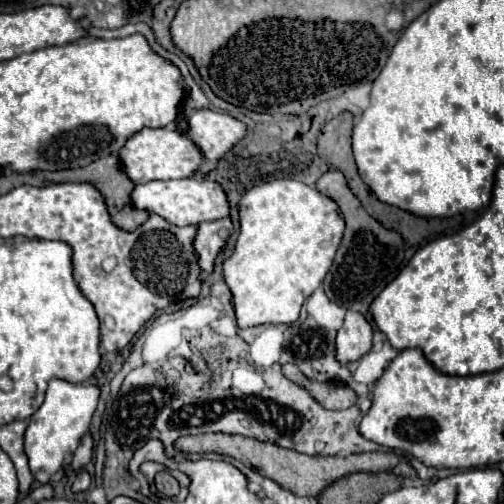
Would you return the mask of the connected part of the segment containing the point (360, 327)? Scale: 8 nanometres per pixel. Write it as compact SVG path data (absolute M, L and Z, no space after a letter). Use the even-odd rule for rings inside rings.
M349 310L345 324L337 332L337 358L339 362L355 362L373 346L373 326L361 312Z

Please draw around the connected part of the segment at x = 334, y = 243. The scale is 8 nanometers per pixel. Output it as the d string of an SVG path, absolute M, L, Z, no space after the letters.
M281 178L251 188L239 202L239 214L241 232L235 244L235 252L229 260L223 262L223 274L227 286L233 292L239 328L297 322L303 302L321 286L343 238L345 220L337 202L321 194L315 186L307 186L291 178Z

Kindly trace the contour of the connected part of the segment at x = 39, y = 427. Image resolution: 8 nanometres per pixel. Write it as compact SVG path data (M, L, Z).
M53 378L49 382L45 402L31 418L27 418L25 432L25 452L37 482L49 484L63 478L65 470L71 466L75 450L81 444L81 438L89 432L93 412L99 404L99 396L101 390L95 384L73 384L59 378Z

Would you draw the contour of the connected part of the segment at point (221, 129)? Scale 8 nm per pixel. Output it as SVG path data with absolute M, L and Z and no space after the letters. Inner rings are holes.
M201 108L189 116L189 134L199 150L203 150L203 166L197 172L197 176L201 176L209 172L227 150L247 136L247 124L225 112Z

